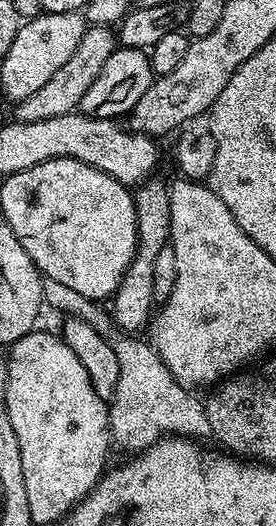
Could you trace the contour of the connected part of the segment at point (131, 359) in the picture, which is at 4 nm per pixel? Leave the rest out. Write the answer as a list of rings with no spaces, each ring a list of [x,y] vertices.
[[[43,278],[43,301],[62,315],[78,316],[101,337],[106,338],[116,352],[120,371],[107,415],[111,425],[111,441],[118,449],[120,446],[130,452],[142,452],[168,436],[203,440],[203,437],[206,439],[210,435],[206,405],[200,399],[198,402],[191,395],[194,393],[182,386],[173,372],[169,372],[161,356],[151,347],[150,341],[143,339],[142,342],[139,336],[121,332],[114,317],[104,307],[103,311],[96,299],[81,296],[81,292],[61,284],[61,280]]]

